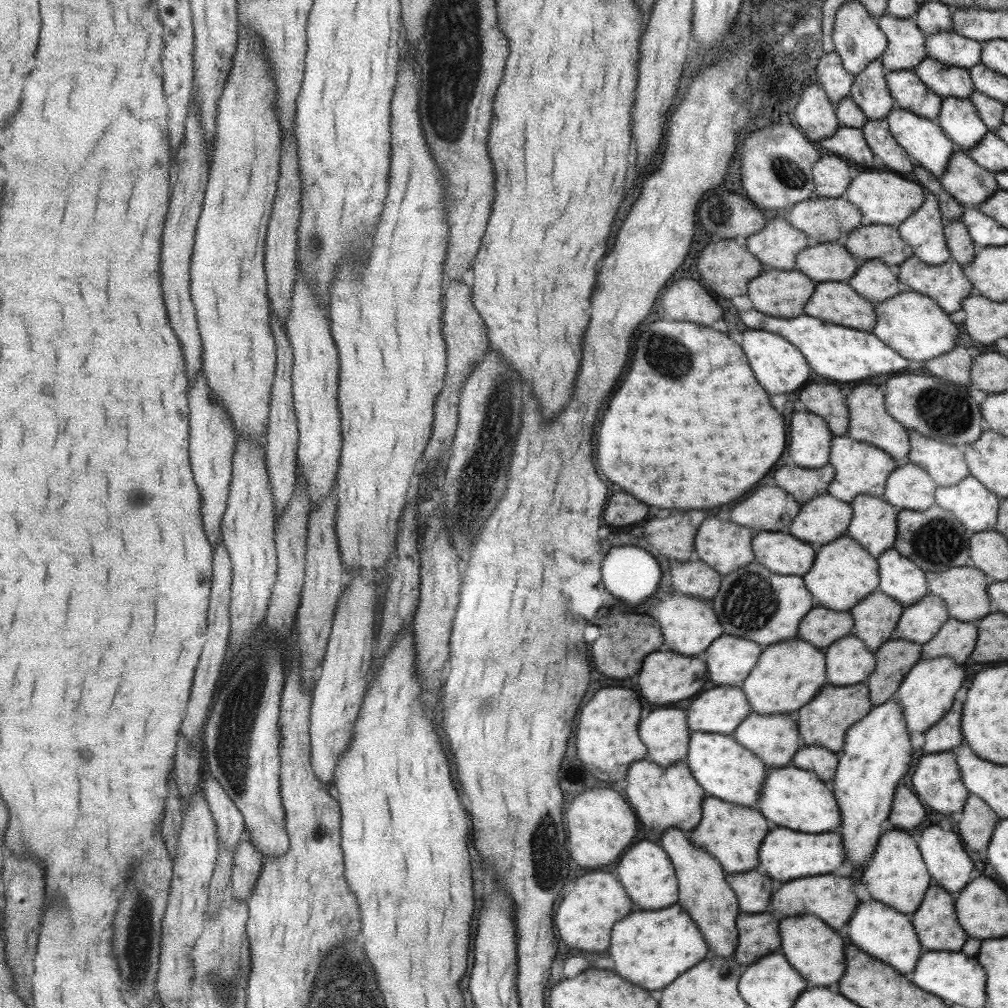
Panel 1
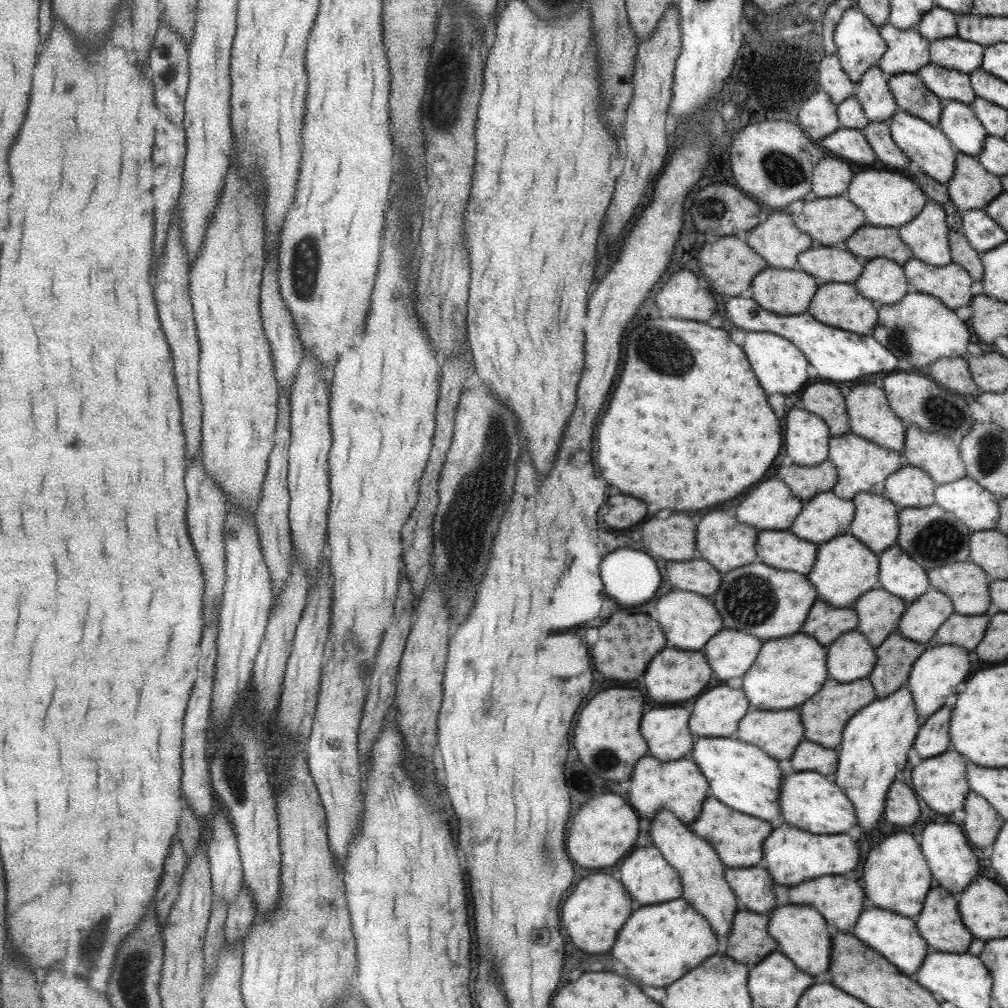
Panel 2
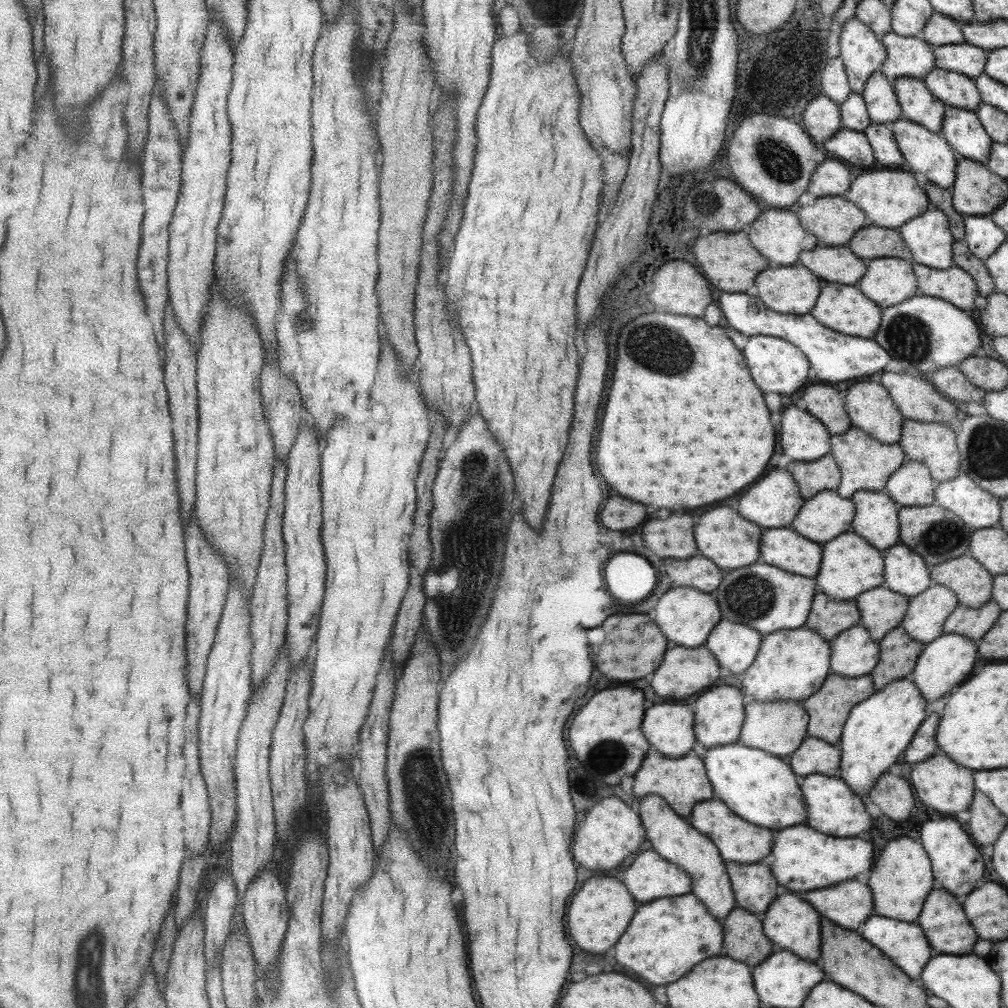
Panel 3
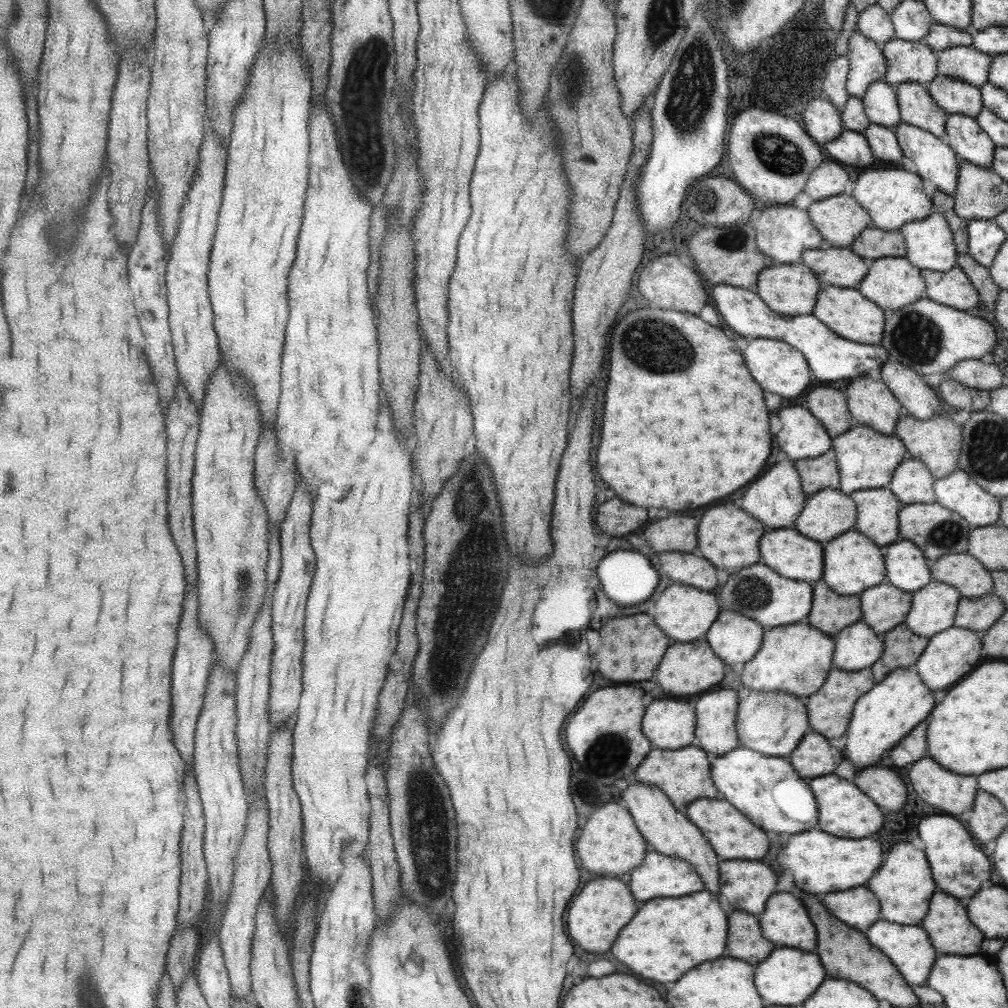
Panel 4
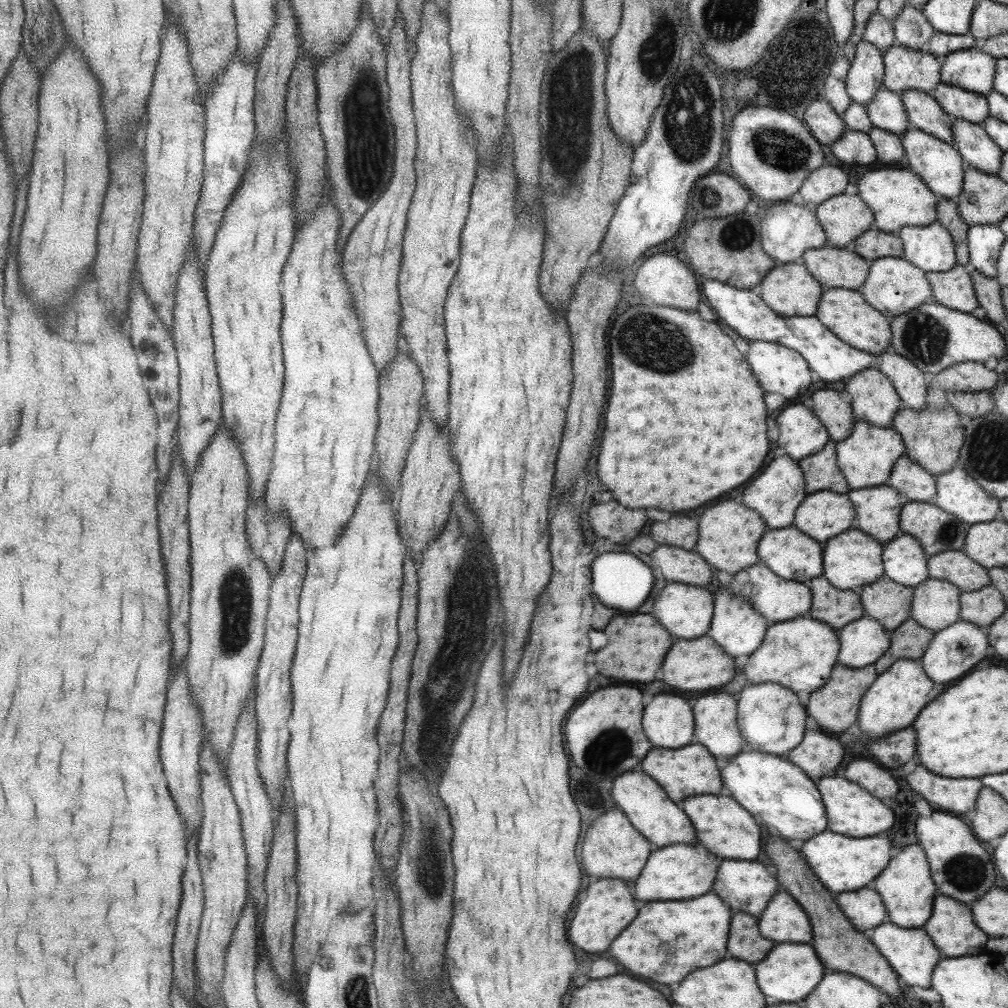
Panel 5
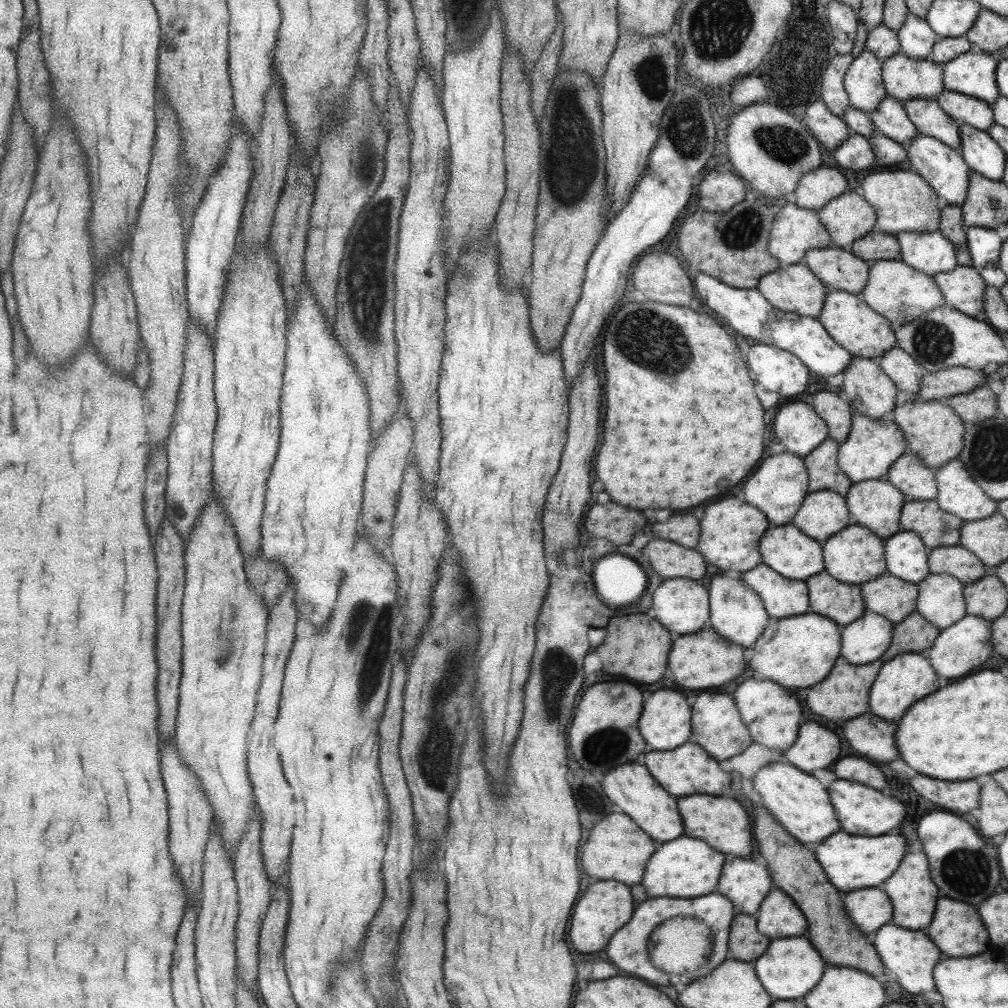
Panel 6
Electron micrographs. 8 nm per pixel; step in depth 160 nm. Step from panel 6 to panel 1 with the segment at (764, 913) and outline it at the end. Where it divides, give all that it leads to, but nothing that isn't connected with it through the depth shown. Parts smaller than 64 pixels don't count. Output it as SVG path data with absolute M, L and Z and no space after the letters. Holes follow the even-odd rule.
M812 914L783 916L778 921L779 952L787 962L809 983L834 989L845 968L843 940L835 929Z

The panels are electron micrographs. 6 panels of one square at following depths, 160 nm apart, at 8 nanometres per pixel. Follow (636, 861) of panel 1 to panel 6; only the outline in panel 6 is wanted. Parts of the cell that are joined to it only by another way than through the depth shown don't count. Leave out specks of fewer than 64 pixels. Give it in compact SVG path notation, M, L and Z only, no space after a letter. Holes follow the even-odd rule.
M681 835L661 844L647 862L641 886L649 896L675 896L675 898L695 898L709 892L715 892L719 874L723 866L723 854L709 848L698 838Z

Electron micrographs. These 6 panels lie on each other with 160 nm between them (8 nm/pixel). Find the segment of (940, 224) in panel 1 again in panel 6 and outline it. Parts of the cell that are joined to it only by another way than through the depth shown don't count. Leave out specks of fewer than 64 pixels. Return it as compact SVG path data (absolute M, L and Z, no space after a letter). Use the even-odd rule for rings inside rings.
M939 231L931 233L899 232L894 237L898 242L898 252L901 261L911 268L933 276L938 272L950 271L958 266L954 253L954 246Z

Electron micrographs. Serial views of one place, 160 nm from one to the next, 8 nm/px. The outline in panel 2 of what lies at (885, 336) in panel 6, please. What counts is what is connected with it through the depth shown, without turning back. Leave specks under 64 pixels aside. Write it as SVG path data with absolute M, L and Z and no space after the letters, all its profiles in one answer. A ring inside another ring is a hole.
M827 282L823 286L819 285L806 311L817 322L851 333L872 333L878 319L875 304L865 298L852 283Z

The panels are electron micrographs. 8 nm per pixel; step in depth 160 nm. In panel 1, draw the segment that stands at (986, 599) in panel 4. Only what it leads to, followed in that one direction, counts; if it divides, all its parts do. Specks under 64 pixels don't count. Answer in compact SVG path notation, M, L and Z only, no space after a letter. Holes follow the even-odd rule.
M949 617L929 642L922 645L920 658L951 657L958 665L974 651L978 628L977 622L963 622Z

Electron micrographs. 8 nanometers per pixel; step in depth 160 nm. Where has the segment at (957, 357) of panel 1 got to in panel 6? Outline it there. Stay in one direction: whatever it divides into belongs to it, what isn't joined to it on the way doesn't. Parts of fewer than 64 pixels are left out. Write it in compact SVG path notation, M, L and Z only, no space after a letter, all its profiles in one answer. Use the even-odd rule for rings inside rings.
M986 384L976 386L965 394L956 394L944 400L964 422L975 424L991 418L998 411L996 395Z

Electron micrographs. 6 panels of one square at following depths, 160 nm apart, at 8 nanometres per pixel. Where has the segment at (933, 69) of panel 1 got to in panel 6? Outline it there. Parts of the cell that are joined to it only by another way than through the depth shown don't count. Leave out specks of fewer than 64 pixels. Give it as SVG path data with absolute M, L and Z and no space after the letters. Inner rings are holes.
M943 89L935 99L943 112L959 124L986 131L994 123L992 105L978 98Z

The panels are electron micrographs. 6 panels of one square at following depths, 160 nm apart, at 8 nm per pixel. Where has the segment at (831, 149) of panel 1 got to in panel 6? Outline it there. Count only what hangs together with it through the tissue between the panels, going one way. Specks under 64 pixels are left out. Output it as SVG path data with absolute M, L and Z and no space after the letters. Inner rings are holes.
M851 133L839 146L834 149L834 160L841 170L865 170L873 164L875 154L871 150L868 138Z

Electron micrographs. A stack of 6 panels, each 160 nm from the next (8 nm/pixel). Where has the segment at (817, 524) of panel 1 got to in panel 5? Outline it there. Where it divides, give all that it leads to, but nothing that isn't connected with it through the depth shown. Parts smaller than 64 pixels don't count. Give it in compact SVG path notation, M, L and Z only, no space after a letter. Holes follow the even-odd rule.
M809 493L795 509L793 527L820 543L854 526L855 509L846 493Z

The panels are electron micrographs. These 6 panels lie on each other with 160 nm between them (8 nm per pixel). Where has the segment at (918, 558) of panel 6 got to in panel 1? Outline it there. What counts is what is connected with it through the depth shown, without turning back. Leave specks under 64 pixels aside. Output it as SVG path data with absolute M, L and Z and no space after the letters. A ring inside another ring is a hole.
M893 547L884 550L876 561L879 576L877 590L902 604L903 608L915 604L928 593L924 570Z

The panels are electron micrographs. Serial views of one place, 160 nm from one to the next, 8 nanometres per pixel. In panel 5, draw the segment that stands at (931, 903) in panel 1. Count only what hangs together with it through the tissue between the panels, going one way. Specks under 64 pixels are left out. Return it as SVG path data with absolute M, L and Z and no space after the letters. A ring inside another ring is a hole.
M935 896L933 912L923 926L943 956L975 956L983 954L987 934L971 920L971 910L947 896Z

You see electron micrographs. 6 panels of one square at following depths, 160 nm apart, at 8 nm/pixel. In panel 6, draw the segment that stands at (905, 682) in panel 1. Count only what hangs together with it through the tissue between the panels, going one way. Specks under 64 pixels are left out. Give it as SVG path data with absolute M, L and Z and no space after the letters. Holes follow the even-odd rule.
M965 613L965 616L962 616L955 624L940 629L925 656L930 660L930 665L938 678L941 676L957 678L979 668L987 658L990 658L991 649L990 621Z

